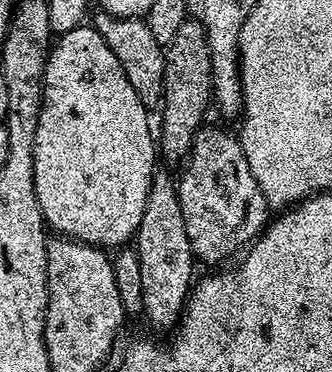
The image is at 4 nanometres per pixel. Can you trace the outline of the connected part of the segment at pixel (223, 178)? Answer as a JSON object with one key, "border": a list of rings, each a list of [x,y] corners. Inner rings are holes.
{"border":[[[203,126],[194,135],[190,154],[181,169],[182,177],[177,177],[180,210],[184,214],[184,226],[188,230],[190,245],[195,257],[210,266],[218,266],[221,260],[234,256],[238,251],[254,243],[268,227],[268,205],[256,178],[252,178],[252,170],[248,170],[248,158],[244,158],[242,141],[237,135],[229,136],[222,128]]]}

